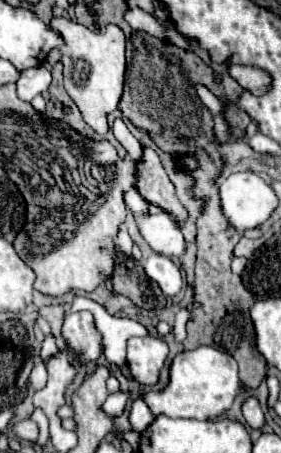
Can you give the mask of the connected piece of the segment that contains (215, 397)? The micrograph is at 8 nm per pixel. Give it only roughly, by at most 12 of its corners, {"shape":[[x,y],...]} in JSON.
{"shape":[[215,347],[179,353],[151,413],[213,419],[239,391],[237,361]]}

